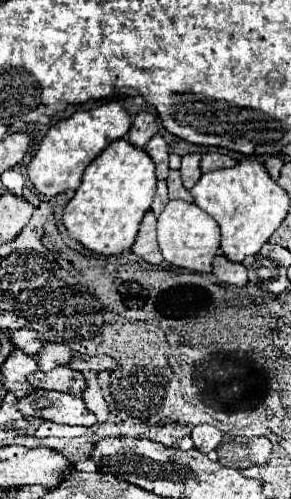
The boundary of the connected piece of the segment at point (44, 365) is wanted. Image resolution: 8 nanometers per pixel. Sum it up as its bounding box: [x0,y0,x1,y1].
[36,342,72,372]

